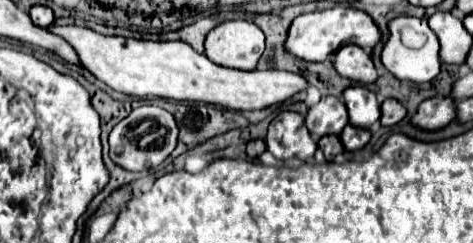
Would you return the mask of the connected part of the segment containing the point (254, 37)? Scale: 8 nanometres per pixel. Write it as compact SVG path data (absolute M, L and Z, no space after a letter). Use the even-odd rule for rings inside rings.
M226 21L206 35L204 47L212 63L252 71L264 53L264 33L250 21Z

